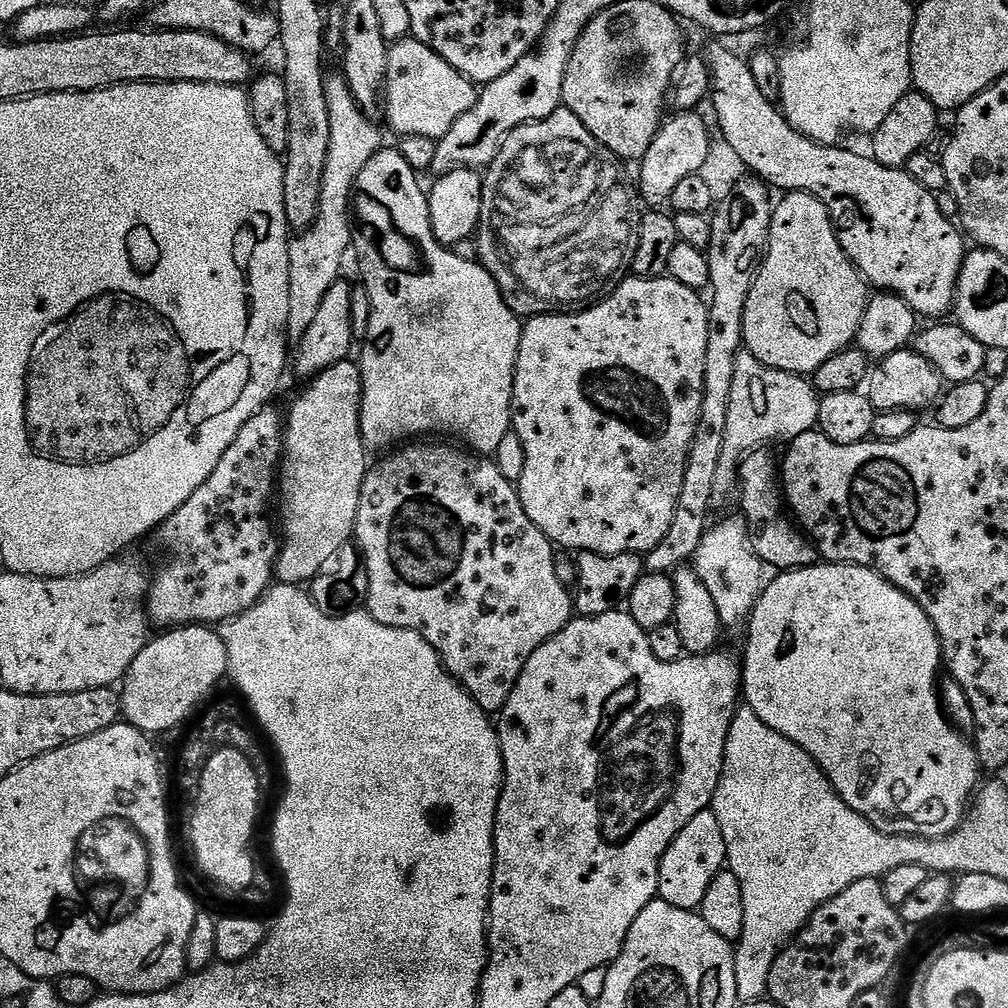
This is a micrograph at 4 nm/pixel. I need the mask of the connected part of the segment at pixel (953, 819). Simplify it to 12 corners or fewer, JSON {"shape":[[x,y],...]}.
{"shape":[[872,568],[781,571],[742,696],[891,836],[981,783],[940,639]]}

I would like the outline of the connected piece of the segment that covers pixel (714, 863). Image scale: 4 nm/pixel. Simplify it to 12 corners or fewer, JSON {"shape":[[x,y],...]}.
{"shape":[[694,814],[660,863],[659,899],[699,909],[725,871],[726,838]]}

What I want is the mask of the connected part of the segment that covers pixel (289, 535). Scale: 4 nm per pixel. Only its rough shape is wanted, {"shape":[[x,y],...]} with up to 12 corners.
{"shape":[[359,363],[286,412],[274,576],[304,586],[353,539],[370,452]]}

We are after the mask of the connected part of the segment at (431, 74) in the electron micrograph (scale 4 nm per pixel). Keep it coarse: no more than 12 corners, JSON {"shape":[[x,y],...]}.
{"shape":[[421,40],[388,49],[386,121],[439,142],[477,85]]}

